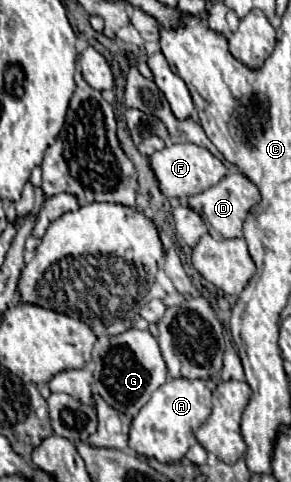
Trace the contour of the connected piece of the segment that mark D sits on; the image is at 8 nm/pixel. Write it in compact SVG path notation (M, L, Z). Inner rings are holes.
M237 168L229 170L229 174L209 190L195 194L193 198L187 200L189 206L193 206L199 213L207 226L209 234L215 239L241 238L243 236L243 220L247 212L259 202L259 192L253 186L251 180L247 180Z

